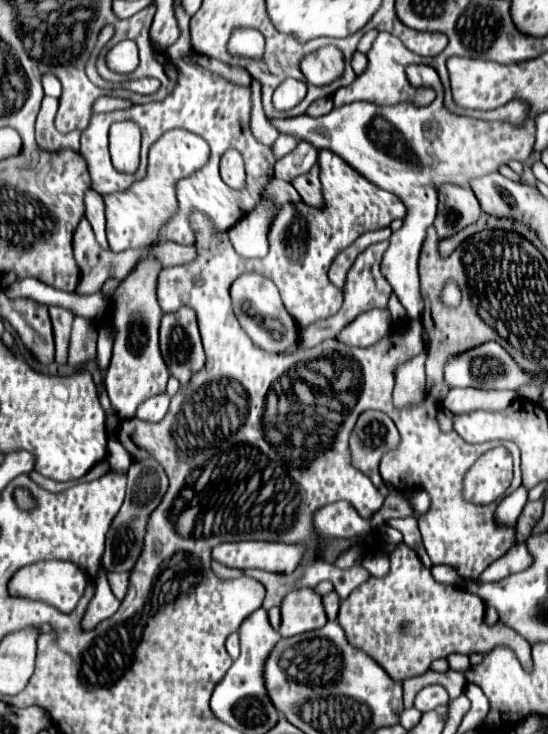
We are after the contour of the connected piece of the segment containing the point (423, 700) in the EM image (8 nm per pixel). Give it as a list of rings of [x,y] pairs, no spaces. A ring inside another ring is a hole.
[[[427,685],[415,697],[415,707],[421,713],[437,709],[439,705],[447,705],[447,703],[449,703],[449,695],[447,695],[447,691],[441,685]]]

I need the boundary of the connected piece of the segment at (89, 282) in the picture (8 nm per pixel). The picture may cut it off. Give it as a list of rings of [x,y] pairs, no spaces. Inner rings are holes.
[[[84,217],[79,222],[73,235],[73,254],[81,271],[81,281],[77,286],[77,294],[87,295],[101,291],[107,279],[121,281],[133,265],[139,261],[143,249],[139,251],[123,251],[123,253],[109,253],[99,247],[95,241],[93,229]],[[106,257],[113,257],[115,261],[106,261]]]

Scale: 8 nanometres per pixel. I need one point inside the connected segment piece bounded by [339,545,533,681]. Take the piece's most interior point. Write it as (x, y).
(405, 620)

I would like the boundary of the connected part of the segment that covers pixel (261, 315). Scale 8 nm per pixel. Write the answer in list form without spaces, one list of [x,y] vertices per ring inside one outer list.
[[[241,275],[231,285],[231,301],[233,301],[235,317],[239,319],[241,327],[251,337],[251,341],[255,345],[259,345],[261,349],[283,353],[291,345],[297,343],[297,339],[299,339],[297,323],[285,311],[285,305],[281,303],[277,285],[269,277],[263,277],[263,275]]]

